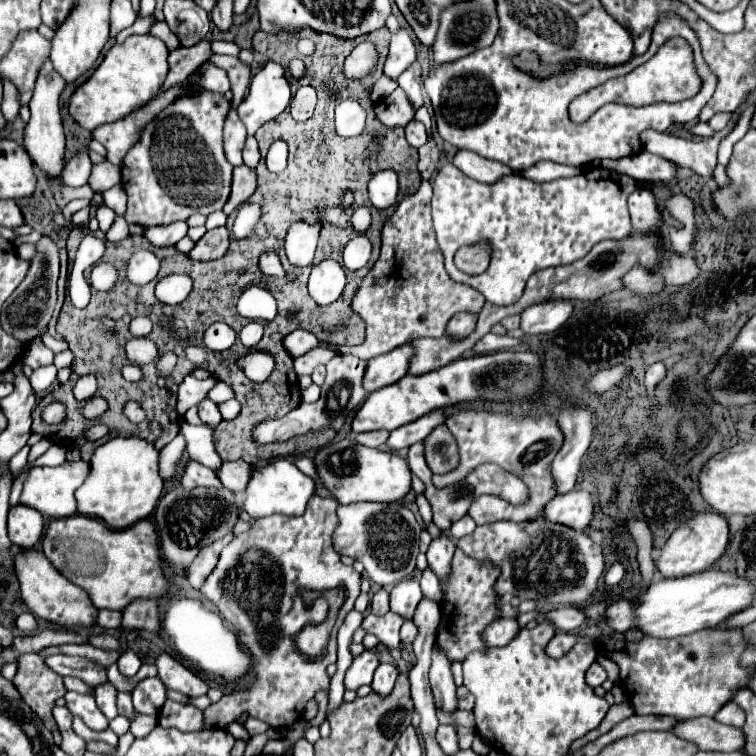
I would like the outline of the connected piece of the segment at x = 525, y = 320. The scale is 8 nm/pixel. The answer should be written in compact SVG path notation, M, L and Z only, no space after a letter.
M551 300L533 304L523 310L521 316L521 330L525 334L545 334L555 332L573 312L571 300Z

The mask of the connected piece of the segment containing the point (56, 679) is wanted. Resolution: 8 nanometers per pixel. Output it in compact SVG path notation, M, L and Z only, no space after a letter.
M27 652L17 658L17 674L11 682L23 696L23 702L39 716L43 726L51 730L53 740L59 744L59 730L55 728L51 710L55 706L55 700L67 692L63 678L55 674L45 664L45 658L41 658L37 652Z

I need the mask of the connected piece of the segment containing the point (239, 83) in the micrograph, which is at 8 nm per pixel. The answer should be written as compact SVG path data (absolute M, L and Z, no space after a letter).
M213 54L211 60L215 66L223 68L229 72L229 80L231 80L231 90L233 90L233 108L237 108L247 92L247 86L249 86L249 80L251 80L251 68L247 64L243 64L239 58L233 58L233 56L219 56L219 54Z

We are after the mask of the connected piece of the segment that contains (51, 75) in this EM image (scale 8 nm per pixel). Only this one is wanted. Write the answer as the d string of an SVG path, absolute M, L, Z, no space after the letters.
M51 60L43 64L43 72L39 74L35 94L29 102L31 108L31 120L25 124L23 132L23 144L33 162L41 168L47 180L59 180L61 182L61 172L65 166L65 134L63 134L63 124L61 124L61 114L59 114L59 96L63 92L65 84L63 78L51 68Z

